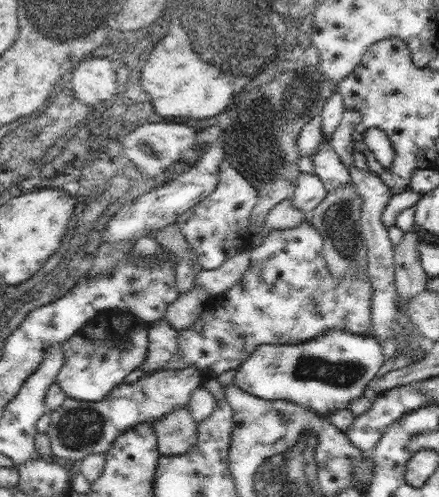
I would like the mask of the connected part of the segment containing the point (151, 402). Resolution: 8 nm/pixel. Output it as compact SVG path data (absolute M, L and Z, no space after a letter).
M195 365L181 370L163 368L150 374L144 374L135 382L121 383L118 387L113 388L113 391L100 402L87 402L66 397L61 408L50 413L51 424L47 434L52 454L70 461L83 461L83 458L93 453L105 454L121 434L133 430L140 423L159 421L167 413L187 407L191 394L197 387L203 386L203 383L201 383L202 373L202 370Z

